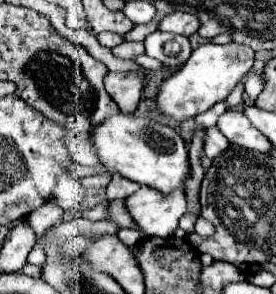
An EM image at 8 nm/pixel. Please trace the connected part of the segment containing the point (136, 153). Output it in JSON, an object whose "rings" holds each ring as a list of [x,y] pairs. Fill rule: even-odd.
{"rings":[[[125,113],[107,117],[99,129],[93,129],[91,145],[105,169],[117,171],[125,179],[153,187],[161,193],[171,193],[173,189],[183,187],[189,175],[189,159],[181,135],[173,127],[161,125],[149,117],[135,117]]]}

